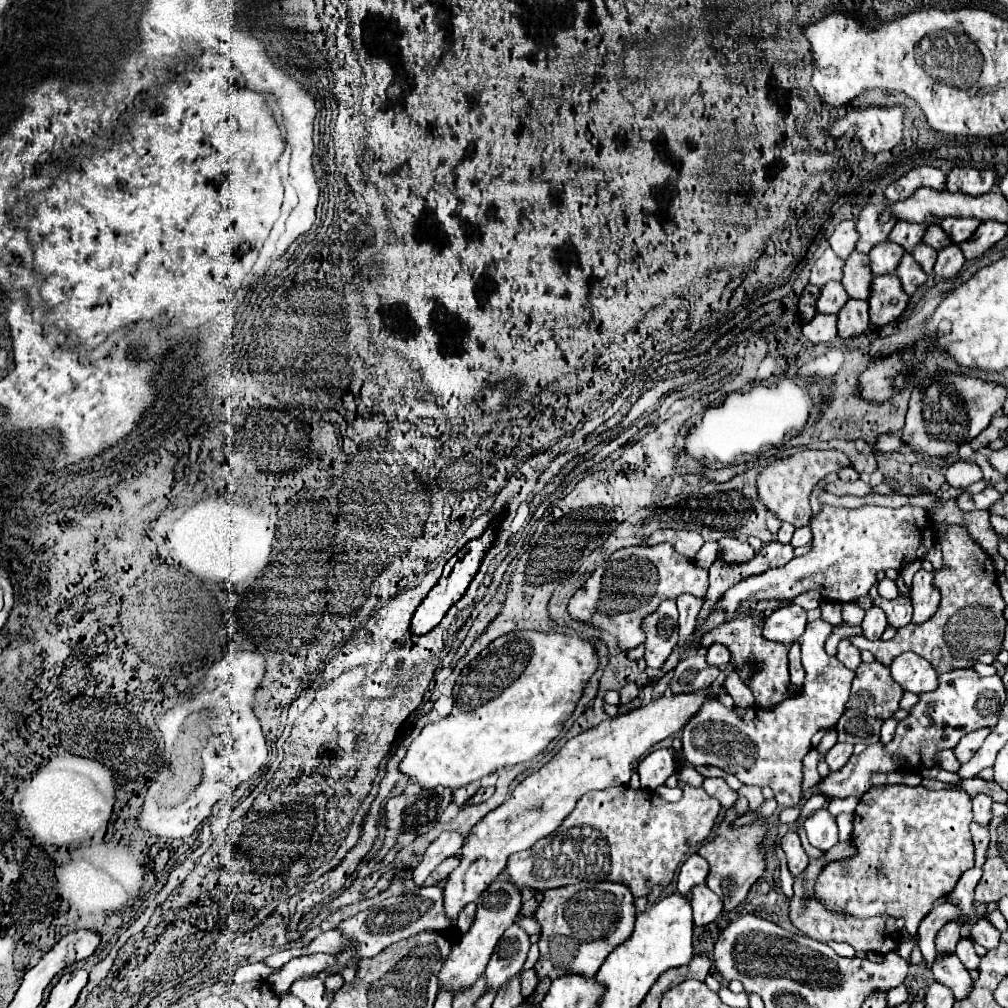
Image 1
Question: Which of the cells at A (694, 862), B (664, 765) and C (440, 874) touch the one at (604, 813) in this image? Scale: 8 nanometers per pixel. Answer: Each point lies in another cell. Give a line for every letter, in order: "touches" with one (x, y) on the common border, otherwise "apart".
A: touches (683, 860)
B: touches (647, 788)
C: apart

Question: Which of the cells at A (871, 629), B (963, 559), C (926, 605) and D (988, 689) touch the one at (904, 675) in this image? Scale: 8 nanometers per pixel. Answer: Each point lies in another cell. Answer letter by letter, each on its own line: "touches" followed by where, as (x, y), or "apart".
A: apart
B: touches (917, 655)
C: apart
D: touches (934, 689)

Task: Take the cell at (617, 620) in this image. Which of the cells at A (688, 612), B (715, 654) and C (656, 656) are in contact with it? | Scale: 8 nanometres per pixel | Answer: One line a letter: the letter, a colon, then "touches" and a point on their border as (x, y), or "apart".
A: touches (691, 595)
B: apart
C: touches (653, 613)

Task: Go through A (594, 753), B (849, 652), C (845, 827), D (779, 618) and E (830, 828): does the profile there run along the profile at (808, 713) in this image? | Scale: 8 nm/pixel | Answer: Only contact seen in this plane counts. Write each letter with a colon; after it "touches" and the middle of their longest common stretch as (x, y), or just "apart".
A: touches (699, 712)
B: touches (843, 664)
C: apart
D: touches (803, 632)
E: apart

